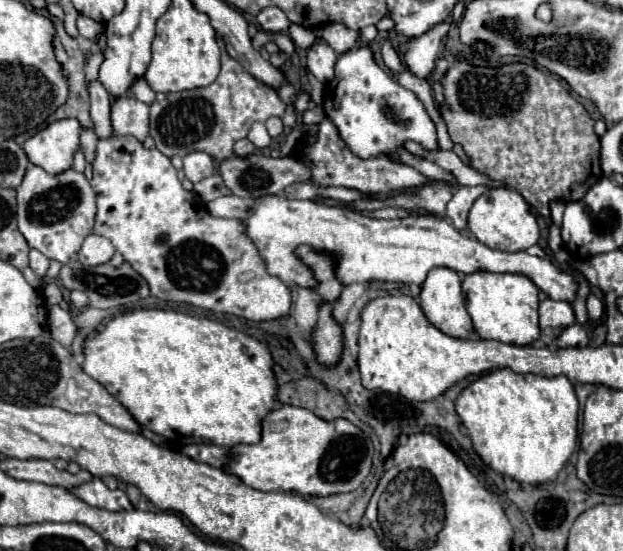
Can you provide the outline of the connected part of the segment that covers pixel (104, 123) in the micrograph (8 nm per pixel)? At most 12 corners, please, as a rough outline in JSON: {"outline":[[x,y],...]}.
{"outline":[[100,81],[90,83],[92,121],[100,139],[112,133],[110,93]]}

